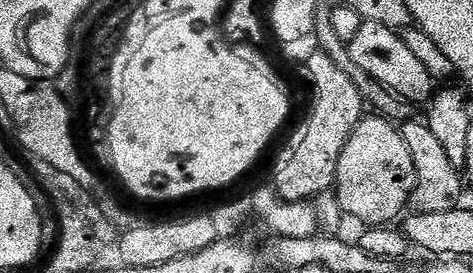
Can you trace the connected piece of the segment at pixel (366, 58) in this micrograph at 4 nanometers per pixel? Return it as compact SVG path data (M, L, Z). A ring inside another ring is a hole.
M363 21L361 30L357 30L357 38L349 45L351 50L351 60L369 74L381 86L385 86L396 96L410 102L412 105L426 105L436 91L436 81L431 79L429 70L421 66L421 58L417 58L409 51L409 46L405 46L400 33L389 30L385 26L377 26L377 22Z

